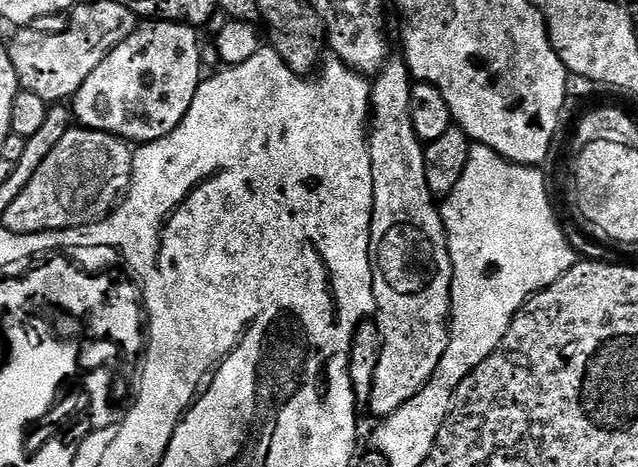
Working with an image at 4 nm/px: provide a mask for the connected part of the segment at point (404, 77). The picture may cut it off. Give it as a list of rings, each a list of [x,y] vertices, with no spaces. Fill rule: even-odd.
[[[392,59],[385,64],[371,82],[370,136],[368,150],[372,160],[374,179],[374,207],[370,231],[370,255],[372,256],[372,294],[378,310],[378,324],[384,332],[382,359],[374,371],[372,390],[367,408],[372,408],[376,419],[389,417],[402,403],[414,399],[422,387],[434,375],[449,337],[450,310],[452,308],[452,260],[448,250],[448,236],[444,220],[440,217],[440,205],[432,196],[426,183],[425,142],[414,131],[412,118],[412,87],[414,81],[403,60]]]

